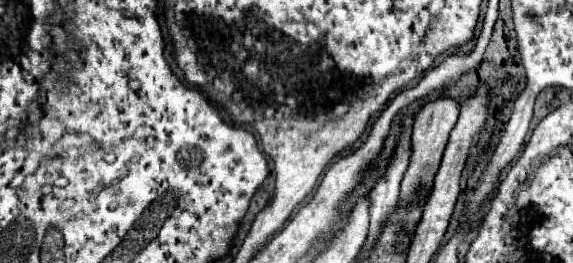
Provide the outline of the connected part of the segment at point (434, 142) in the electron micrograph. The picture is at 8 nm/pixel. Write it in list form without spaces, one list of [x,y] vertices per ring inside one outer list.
[[[441,94],[439,98],[427,102],[417,112],[415,126],[413,126],[413,154],[411,154],[411,164],[401,182],[401,194],[399,194],[401,200],[407,200],[419,184],[425,184],[425,180],[427,180],[427,184],[433,180],[433,176],[441,164],[441,156],[443,156],[445,144],[449,140],[449,132],[457,124],[457,116],[459,116],[459,102],[455,98],[451,98],[449,94]]]

